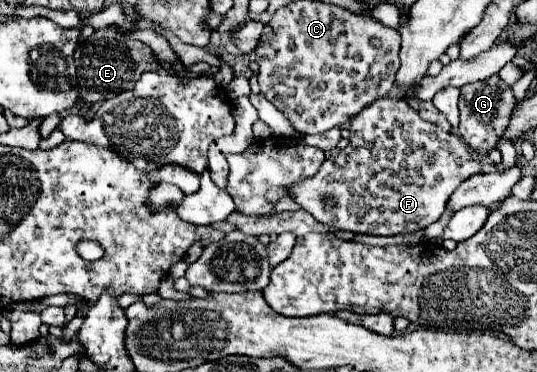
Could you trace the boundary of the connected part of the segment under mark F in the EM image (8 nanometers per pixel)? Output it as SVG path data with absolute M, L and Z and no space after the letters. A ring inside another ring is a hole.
M382 98L364 108L350 120L350 144L338 154L324 160L322 168L310 180L294 188L294 200L318 222L348 230L354 234L396 236L418 232L434 224L446 210L446 202L460 182L480 172L480 162L470 156L470 148L454 134L444 132L418 116L406 100Z

